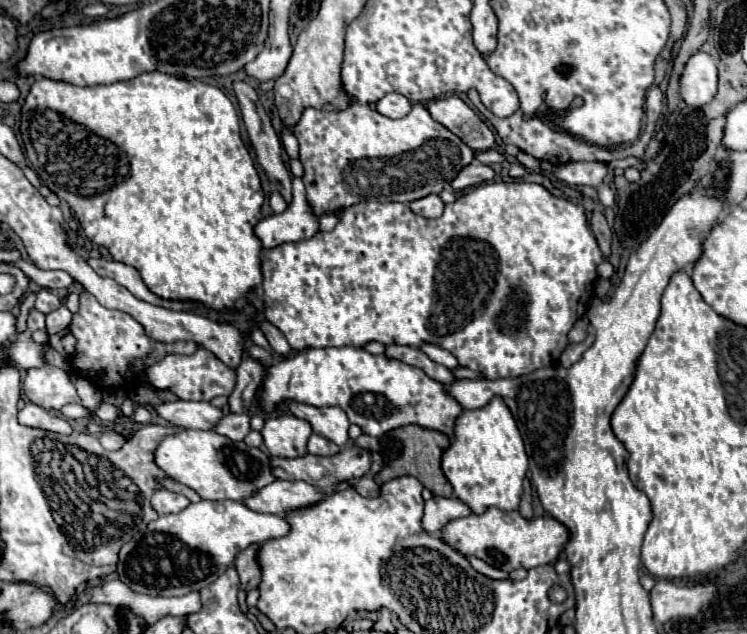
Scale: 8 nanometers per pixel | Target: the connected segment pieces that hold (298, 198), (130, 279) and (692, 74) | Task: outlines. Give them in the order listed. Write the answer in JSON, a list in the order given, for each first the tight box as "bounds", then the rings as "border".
[{"bounds":[255,178,319,248],"border":[[[293,178],[293,202],[285,212],[263,218],[255,226],[255,234],[263,242],[263,248],[275,248],[283,242],[307,240],[319,232],[319,220],[307,202],[305,184],[301,178]]]},{"bounds":[87,260,197,310],"border":[[[87,260],[89,266],[99,274],[99,276],[107,276],[107,278],[113,278],[117,284],[125,286],[131,294],[135,294],[137,298],[145,300],[145,302],[151,302],[151,304],[159,304],[163,308],[173,308],[173,310],[189,310],[189,308],[197,308],[197,304],[191,304],[191,302],[171,302],[171,300],[163,300],[163,298],[157,298],[153,292],[147,290],[147,286],[143,284],[139,272],[131,266],[125,266],[121,262],[115,262],[115,260]]]},{"bounds":[681,54,717,106],"border":[[[693,54],[681,74],[681,96],[687,106],[703,106],[717,94],[717,66],[715,60],[705,54]]]}]

